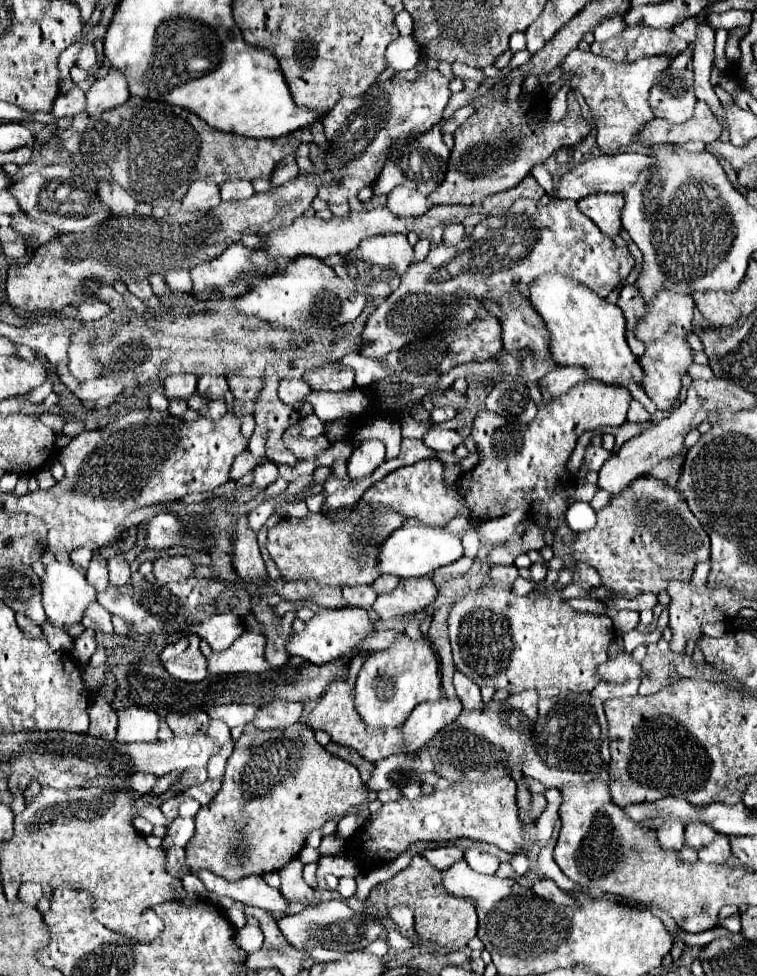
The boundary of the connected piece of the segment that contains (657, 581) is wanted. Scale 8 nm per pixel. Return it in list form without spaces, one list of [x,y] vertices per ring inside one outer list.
[[[637,478],[629,490],[613,496],[611,502],[597,512],[597,524],[591,532],[581,532],[573,546],[573,560],[593,566],[603,580],[605,588],[611,588],[621,598],[635,598],[645,592],[665,590],[669,580],[691,580],[695,564],[709,558],[709,536],[691,514],[685,500],[677,498],[675,488],[655,478]]]

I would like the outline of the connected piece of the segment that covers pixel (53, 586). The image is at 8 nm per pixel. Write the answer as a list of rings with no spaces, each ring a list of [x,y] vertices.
[[[51,562],[41,578],[41,596],[47,618],[57,628],[69,628],[79,622],[89,602],[95,600],[95,588],[87,584],[83,572],[73,564]]]

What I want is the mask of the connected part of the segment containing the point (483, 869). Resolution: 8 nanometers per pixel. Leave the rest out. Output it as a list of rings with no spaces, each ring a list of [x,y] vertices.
[[[469,848],[465,850],[465,862],[481,872],[481,874],[495,874],[497,868],[499,868],[499,858],[495,854],[489,854],[489,852],[481,852],[477,848]]]

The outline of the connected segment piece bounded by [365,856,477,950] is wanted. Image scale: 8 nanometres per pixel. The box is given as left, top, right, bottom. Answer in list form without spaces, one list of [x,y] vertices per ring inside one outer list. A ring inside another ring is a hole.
[[[415,856],[409,868],[397,872],[391,880],[375,886],[369,898],[365,900],[365,912],[369,916],[385,918],[389,916],[389,908],[397,904],[409,906],[415,912],[415,930],[421,940],[429,940],[451,950],[463,950],[467,942],[477,936],[475,904],[471,904],[471,900],[451,896],[443,888],[443,872],[439,872],[437,868],[431,868],[431,864],[423,860],[423,856]]]

